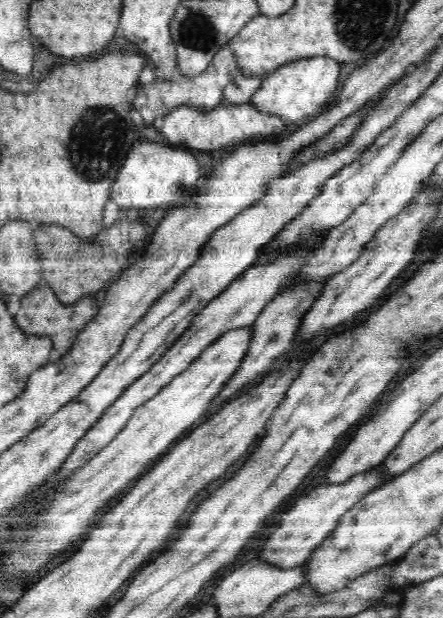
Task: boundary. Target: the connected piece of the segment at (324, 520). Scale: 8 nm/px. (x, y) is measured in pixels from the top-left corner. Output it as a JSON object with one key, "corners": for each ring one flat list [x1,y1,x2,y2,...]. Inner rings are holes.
{"corners":[[375,470,361,473,341,485,323,485,313,489,309,495,301,497,281,519,281,525,271,533,267,539,259,559,263,564,274,565,281,569,301,567,310,553,330,537,334,526,338,524,341,516,349,511,358,501,368,493,376,490,379,484,379,473]]}

